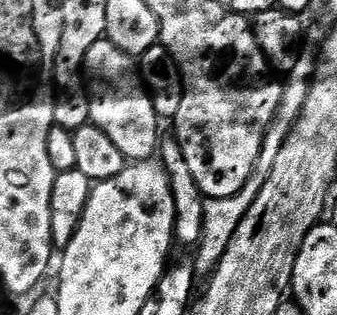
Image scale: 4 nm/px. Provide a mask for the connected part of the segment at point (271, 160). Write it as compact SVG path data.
M313 50L305 52L298 56L298 59L292 69L287 73L288 81L284 82L282 95L280 99L279 109L273 118L272 125L268 127L268 131L264 137L263 149L260 150L258 161L256 161L255 169L252 170L251 177L247 179L247 185L243 185L243 189L239 193L231 196L231 198L215 198L208 199L204 202L203 231L199 242L199 255L194 258L194 274L203 279L210 278L216 271L216 267L221 262L223 253L229 247L233 239L235 229L242 223L243 217L250 211L251 205L255 203L255 198L262 192L263 185L267 183L267 179L271 175L271 170L275 167L275 160L279 155L279 150L286 143L287 137L290 135L291 128L301 116L303 105L307 101L307 93L310 92L310 85L317 72L319 62L318 54Z

